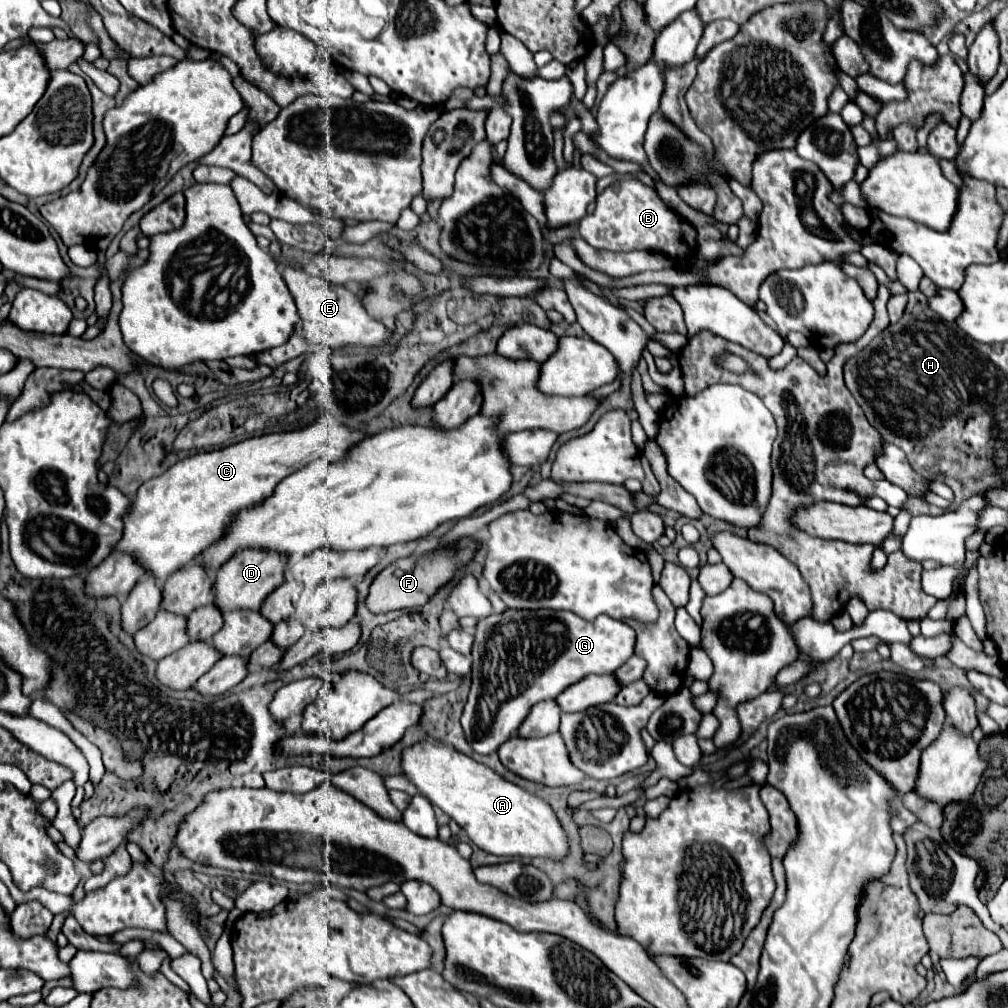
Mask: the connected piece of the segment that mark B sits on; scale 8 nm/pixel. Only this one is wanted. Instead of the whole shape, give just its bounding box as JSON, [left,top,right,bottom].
[578,179,696,259]

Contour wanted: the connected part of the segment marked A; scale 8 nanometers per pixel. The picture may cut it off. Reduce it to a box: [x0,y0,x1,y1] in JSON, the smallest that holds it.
[402,743,570,861]

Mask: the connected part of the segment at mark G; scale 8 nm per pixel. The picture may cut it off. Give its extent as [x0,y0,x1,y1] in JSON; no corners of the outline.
[460,609,634,755]

